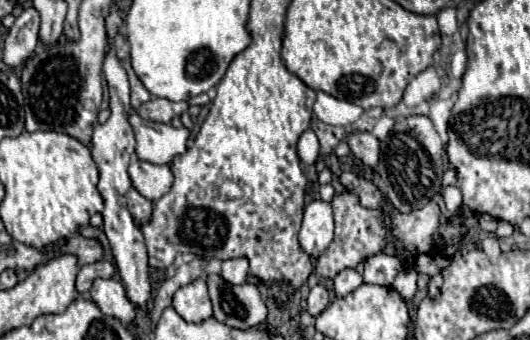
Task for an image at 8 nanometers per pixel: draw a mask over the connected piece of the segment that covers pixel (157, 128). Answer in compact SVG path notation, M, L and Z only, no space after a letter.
M131 111L129 115L129 123L137 139L135 155L141 161L171 163L175 155L181 155L187 149L189 131L185 127L145 121L135 111Z

